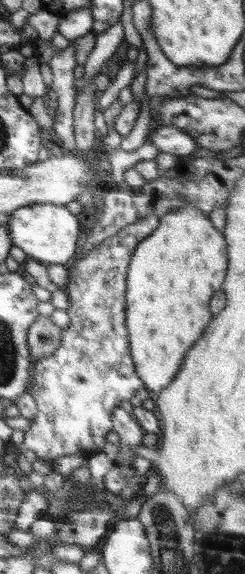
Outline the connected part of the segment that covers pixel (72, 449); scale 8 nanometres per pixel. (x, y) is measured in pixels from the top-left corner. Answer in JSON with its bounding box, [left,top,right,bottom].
[22,215,160,461]

